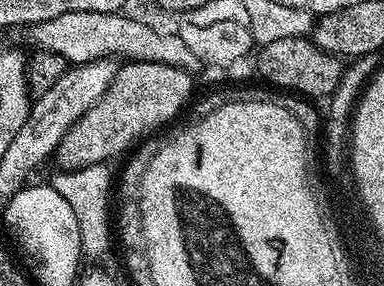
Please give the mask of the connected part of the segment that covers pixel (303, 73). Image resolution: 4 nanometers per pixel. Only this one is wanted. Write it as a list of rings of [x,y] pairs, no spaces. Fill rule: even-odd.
[[[291,37],[276,39],[275,42],[267,42],[260,46],[257,56],[257,72],[266,80],[266,85],[277,90],[284,90],[298,97],[324,96],[329,98],[334,95],[340,84],[341,76],[344,75],[346,65],[342,57],[325,52],[317,47],[312,39]],[[258,55],[258,56],[257,56]]]

